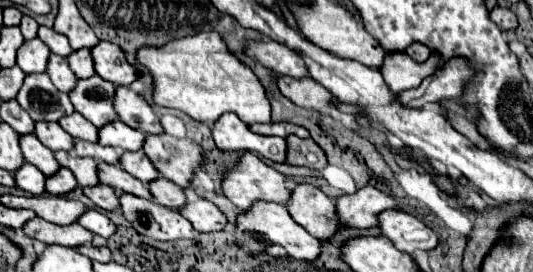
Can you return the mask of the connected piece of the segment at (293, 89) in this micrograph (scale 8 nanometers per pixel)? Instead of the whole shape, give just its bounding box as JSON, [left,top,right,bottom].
[278,74,334,110]

